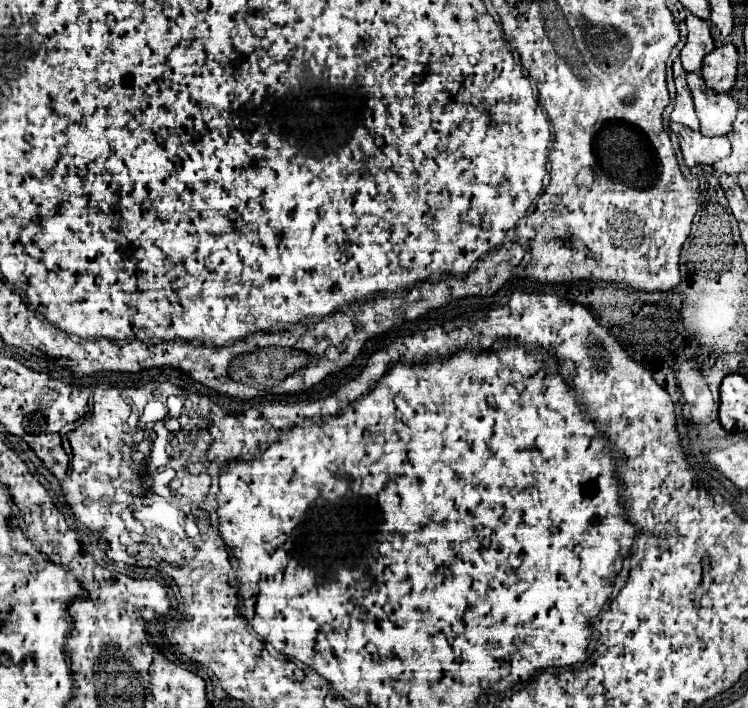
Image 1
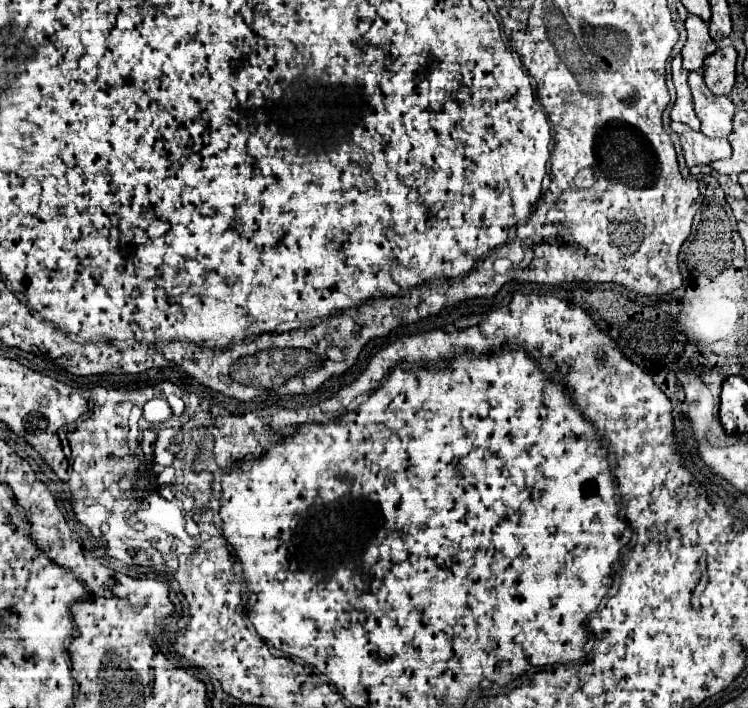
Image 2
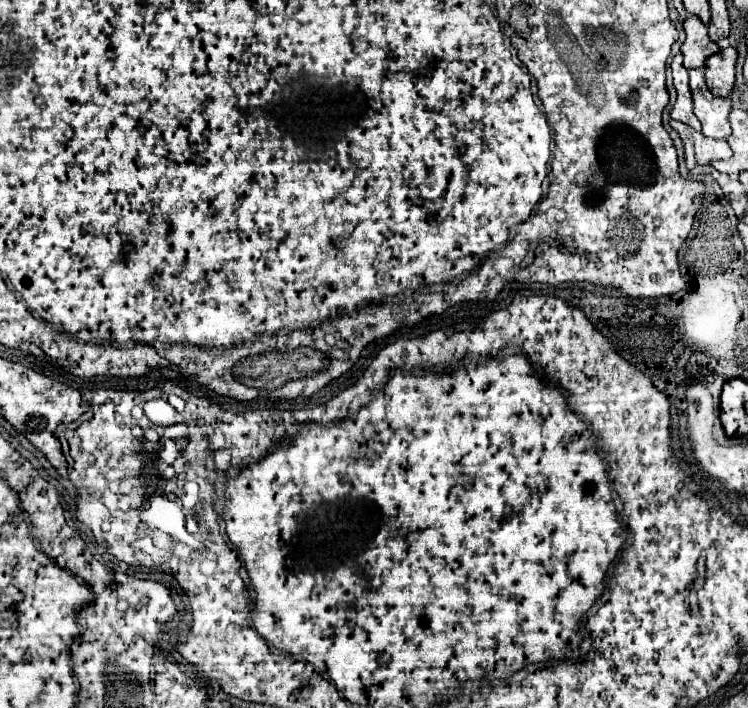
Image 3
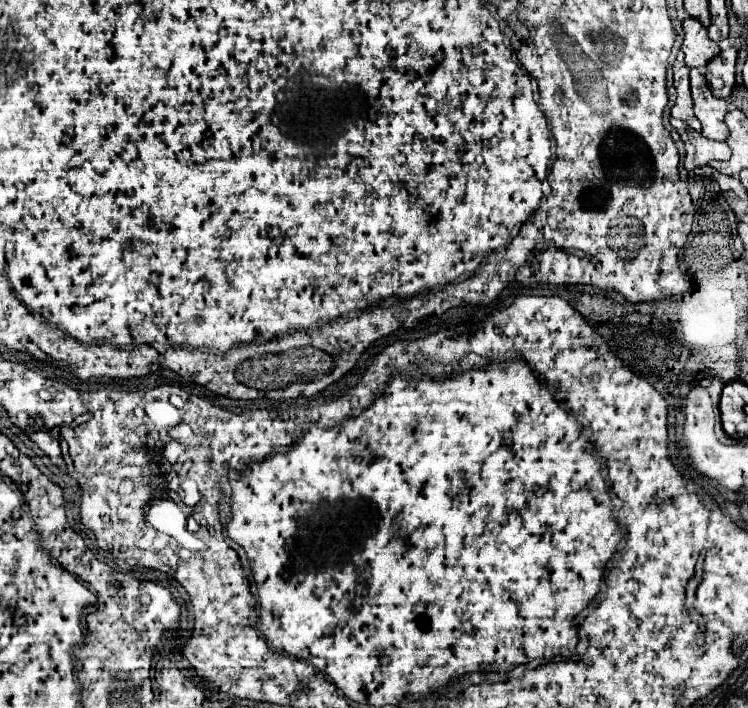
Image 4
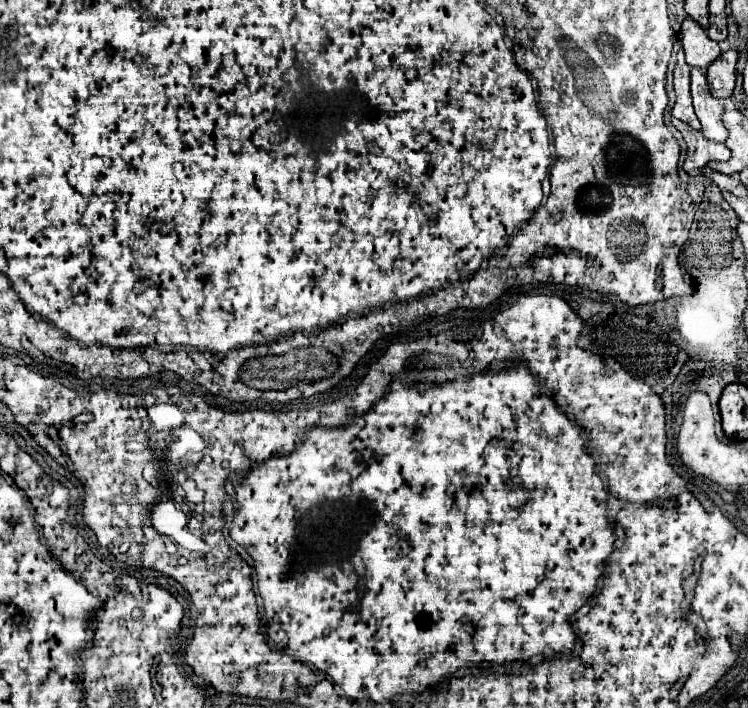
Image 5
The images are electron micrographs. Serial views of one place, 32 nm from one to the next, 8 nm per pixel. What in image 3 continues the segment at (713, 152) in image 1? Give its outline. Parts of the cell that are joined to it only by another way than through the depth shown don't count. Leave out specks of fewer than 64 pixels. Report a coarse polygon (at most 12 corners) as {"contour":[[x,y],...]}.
{"contour":[[670,120],[684,142],[686,168],[728,160],[726,140],[702,136],[688,124]]}

